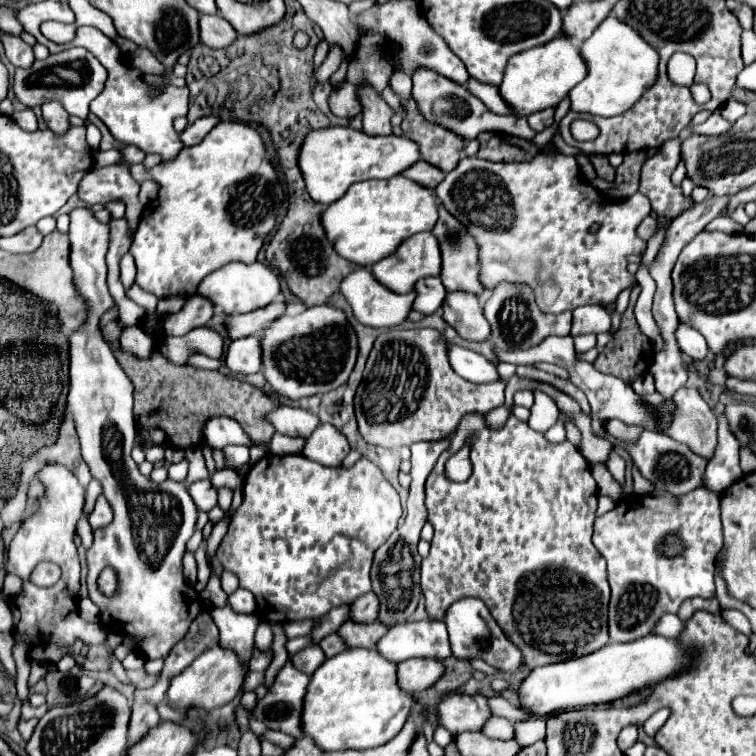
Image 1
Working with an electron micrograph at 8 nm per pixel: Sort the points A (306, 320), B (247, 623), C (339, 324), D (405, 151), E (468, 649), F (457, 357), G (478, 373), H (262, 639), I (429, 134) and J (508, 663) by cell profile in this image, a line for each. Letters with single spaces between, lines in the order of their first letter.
A C
B
D
E J
F G
H
I

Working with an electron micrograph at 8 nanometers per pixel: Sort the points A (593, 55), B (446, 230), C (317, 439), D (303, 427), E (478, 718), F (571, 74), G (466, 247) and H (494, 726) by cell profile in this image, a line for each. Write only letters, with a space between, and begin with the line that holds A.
A
B G
C
D
E
F
H

